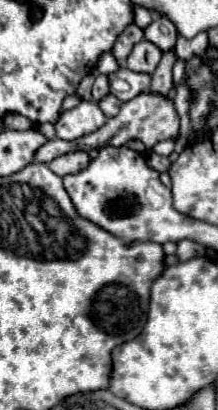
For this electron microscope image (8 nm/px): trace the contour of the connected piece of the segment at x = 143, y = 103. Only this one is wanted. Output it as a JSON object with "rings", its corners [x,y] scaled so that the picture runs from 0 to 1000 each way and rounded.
{"rings":[[[642,227],[606,246],[569,251],[550,276],[532,285],[505,285],[486,295],[486,305],[468,305],[450,320],[367,334],[358,339],[358,368],[422,373],[422,368],[450,368],[486,354],[550,359],[596,339],[642,339],[670,354],[670,363],[688,368],[725,344],[807,339],[817,315],[826,315],[826,290],[817,290],[817,276],[798,266],[798,251],[771,237],[706,237],[697,227]]]}

